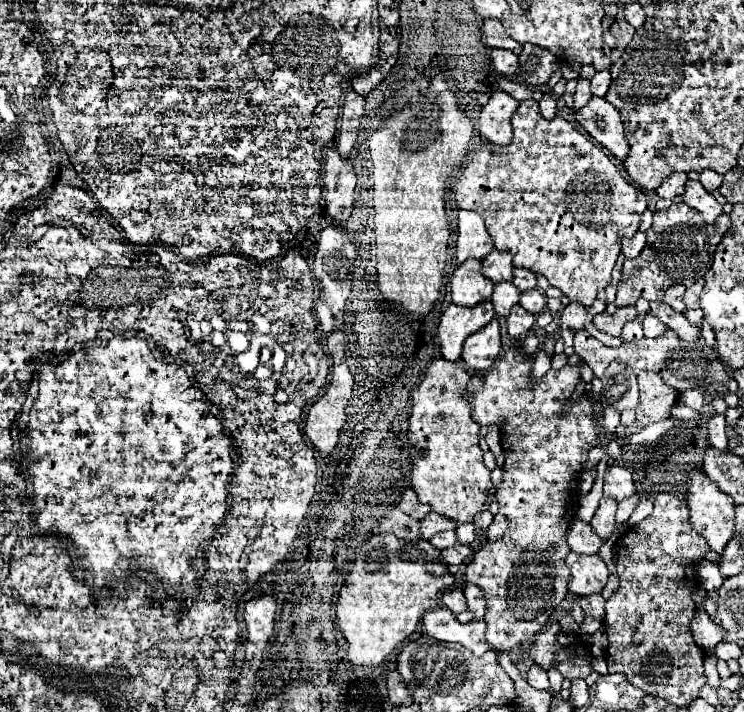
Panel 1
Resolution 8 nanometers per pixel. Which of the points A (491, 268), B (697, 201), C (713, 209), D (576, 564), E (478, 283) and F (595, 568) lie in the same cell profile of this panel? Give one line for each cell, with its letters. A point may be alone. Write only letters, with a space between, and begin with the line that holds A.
A
B C
D F
E

